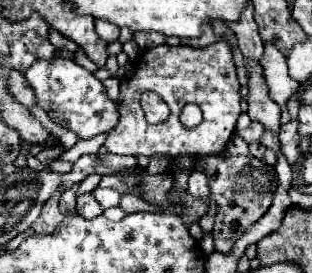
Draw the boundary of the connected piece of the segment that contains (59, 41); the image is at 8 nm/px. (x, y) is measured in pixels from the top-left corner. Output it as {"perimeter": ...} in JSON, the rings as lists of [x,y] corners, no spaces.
{"perimeter":[[[49,29],[49,39],[51,39],[51,43],[53,43],[57,49],[67,49],[67,51],[71,51],[71,53],[79,51],[79,47],[75,45],[75,41],[63,37],[57,29]]]}

